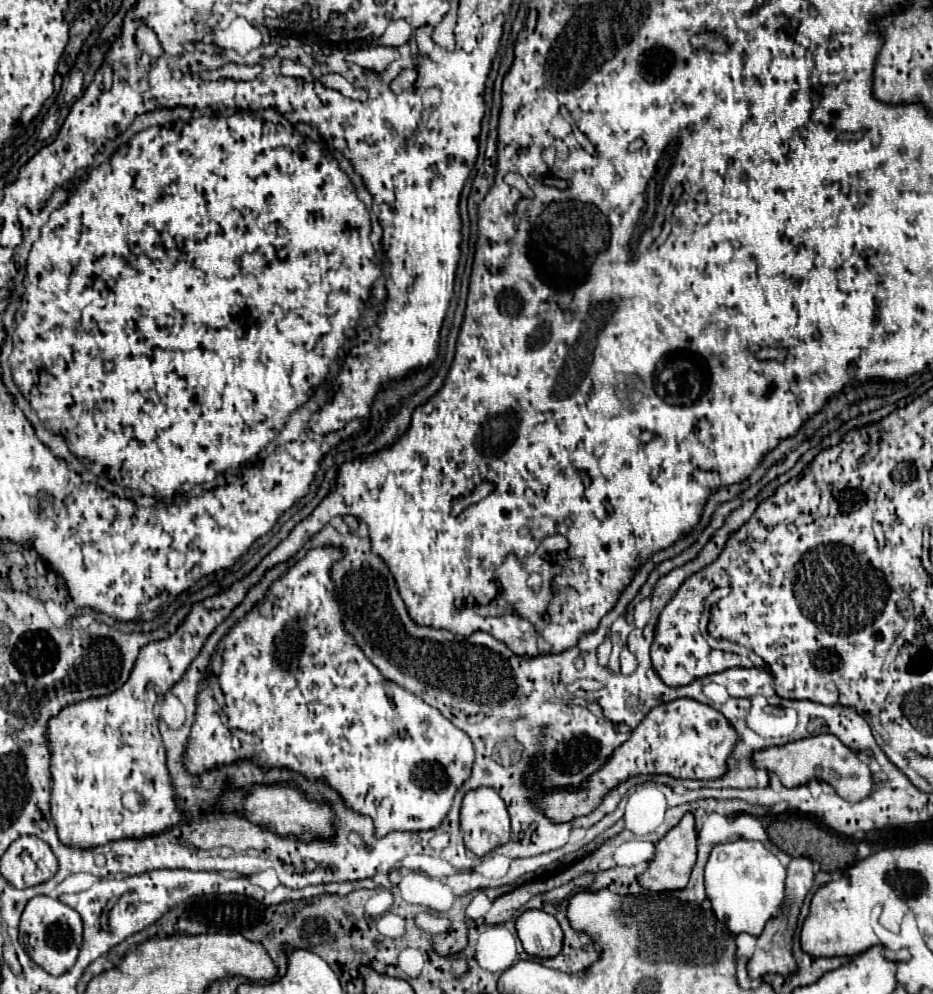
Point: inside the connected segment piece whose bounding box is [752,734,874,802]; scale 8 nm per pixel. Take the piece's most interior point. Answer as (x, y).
(824, 757)

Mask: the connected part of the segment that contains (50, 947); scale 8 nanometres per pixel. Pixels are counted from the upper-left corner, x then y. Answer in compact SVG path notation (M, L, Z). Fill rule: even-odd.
M34 896L22 912L20 944L38 966L42 966L52 976L60 976L76 962L78 948L82 944L82 918L76 910L56 898Z

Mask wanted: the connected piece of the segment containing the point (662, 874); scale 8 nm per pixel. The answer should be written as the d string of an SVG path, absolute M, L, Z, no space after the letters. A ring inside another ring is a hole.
M686 814L678 826L674 826L660 842L656 842L656 856L646 868L646 872L638 876L638 884L652 892L680 890L688 884L688 876L694 862L696 862L696 828L694 828L694 816Z

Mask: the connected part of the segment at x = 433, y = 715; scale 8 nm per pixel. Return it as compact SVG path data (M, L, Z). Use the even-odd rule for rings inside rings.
M320 546L306 552L302 560L298 560L284 576L280 576L266 592L264 600L260 600L234 628L230 628L230 634L224 636L210 658L210 674L214 676L218 688L222 690L224 704L222 708L210 698L210 690L200 688L198 692L198 716L194 716L194 724L190 730L190 738L186 744L186 752L182 756L182 764L190 776L202 776L204 772L212 772L218 768L218 764L234 764L240 760L252 760L256 766L260 766L264 772L278 768L278 770L292 770L302 774L308 780L326 780L330 788L334 788L344 804L352 808L354 812L362 816L370 816L374 820L374 834L378 838L386 836L392 830L404 830L404 832L418 832L418 830L432 830L438 828L440 822L446 818L456 790L462 786L462 782L470 776L470 768L474 762L474 748L470 738L456 728L448 718L444 718L436 708L428 706L422 698L416 694L404 690L402 686L394 684L392 680L386 680L378 668L366 660L366 654L354 644L354 636L342 628L342 612L338 608L338 602L334 600L334 582L330 580L332 566L342 560L346 554L344 548L338 546ZM220 710L226 714L226 724L220 724Z

